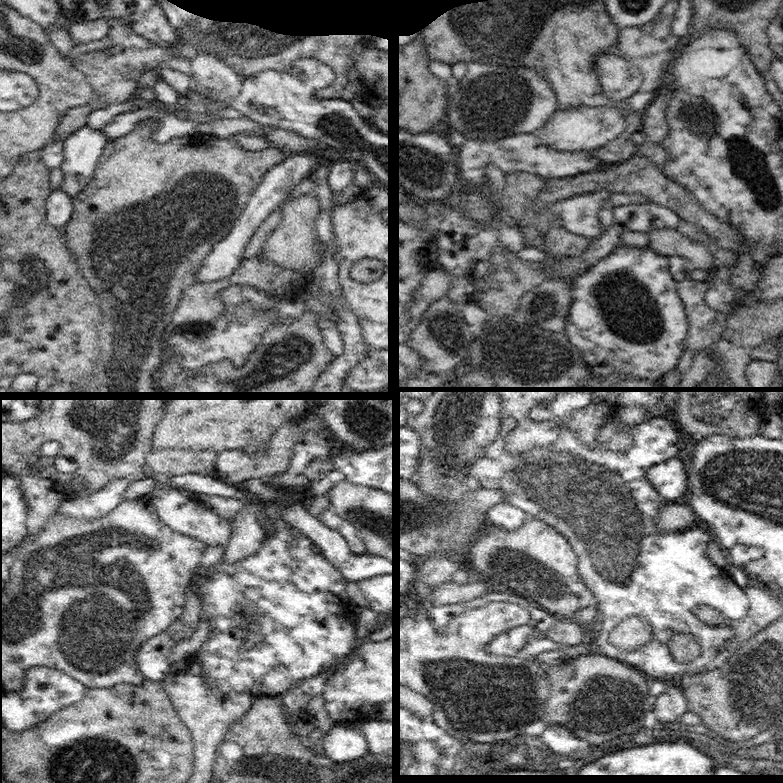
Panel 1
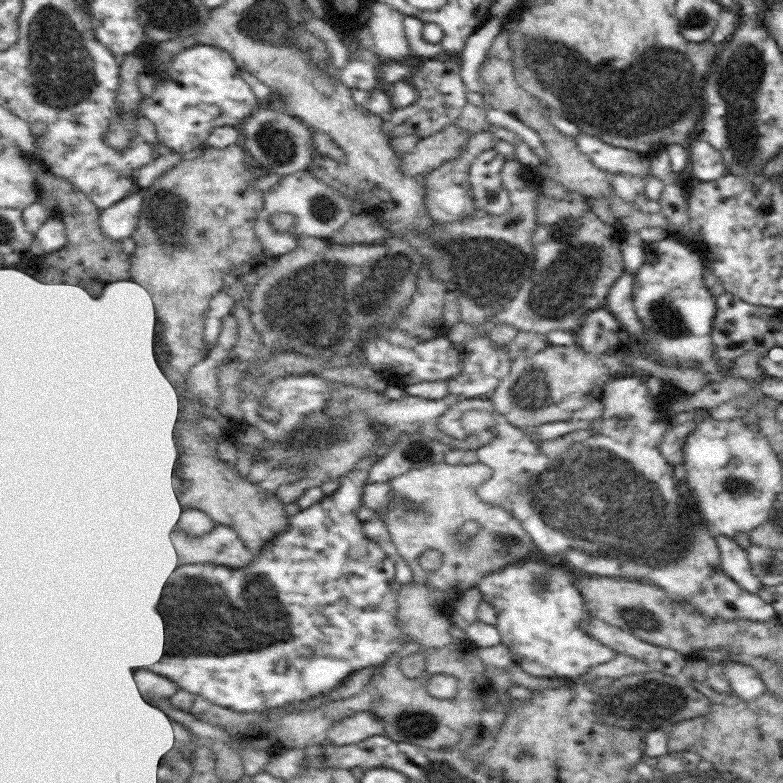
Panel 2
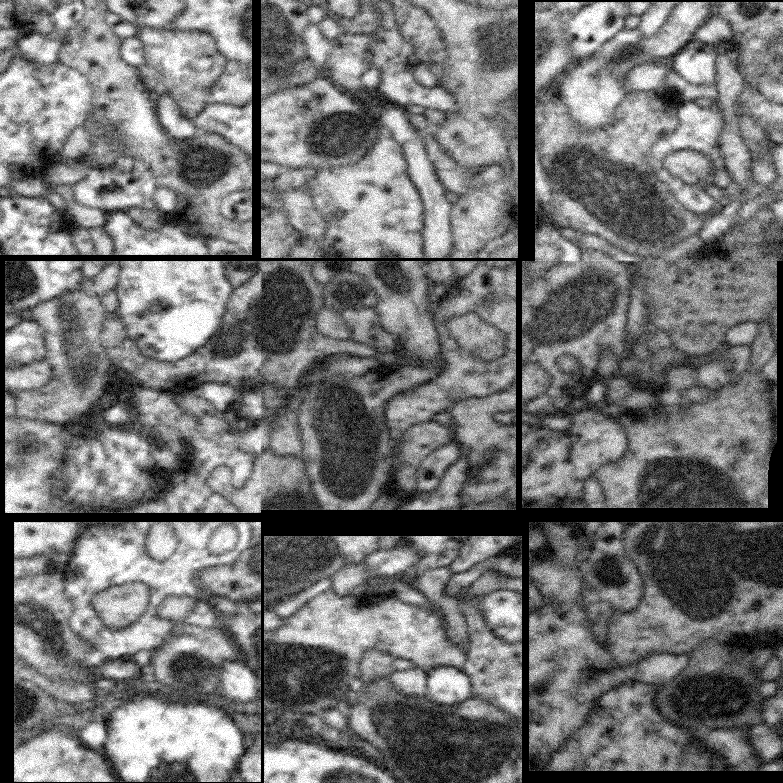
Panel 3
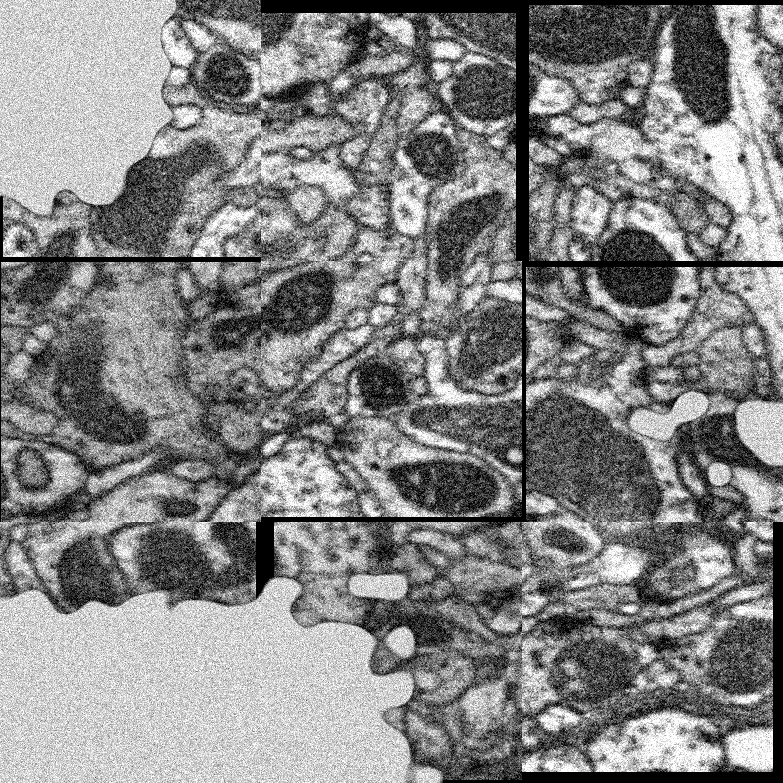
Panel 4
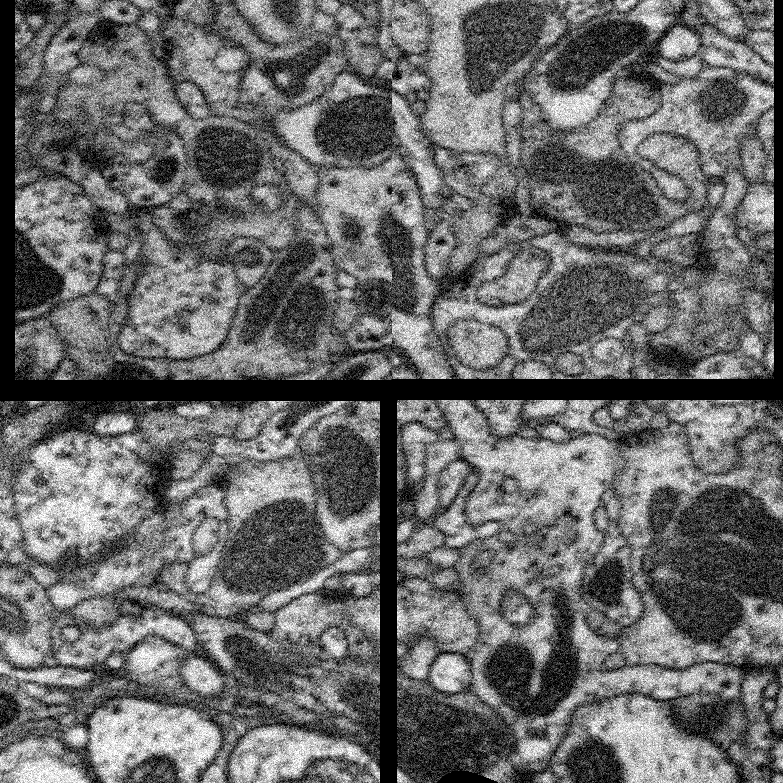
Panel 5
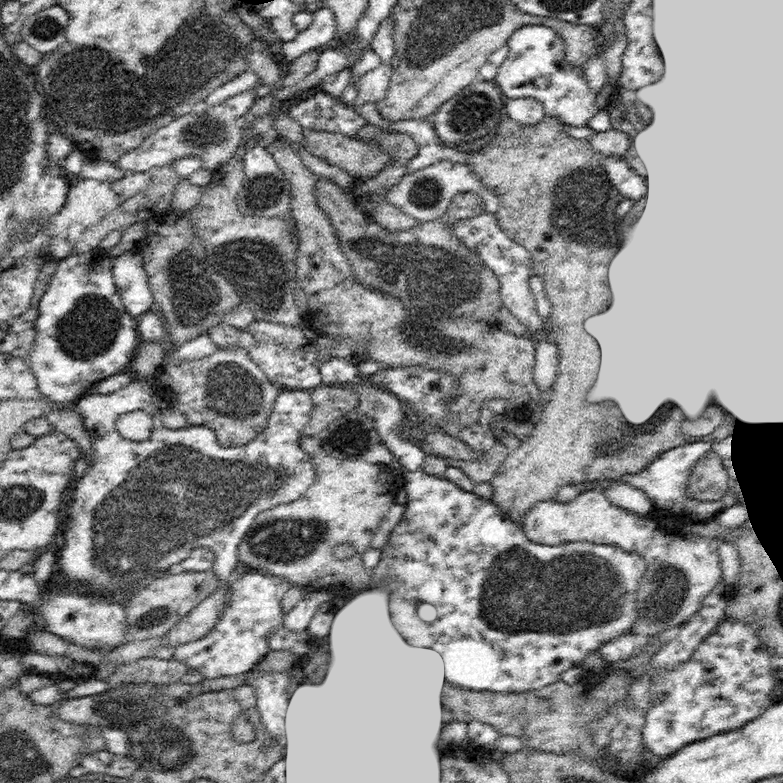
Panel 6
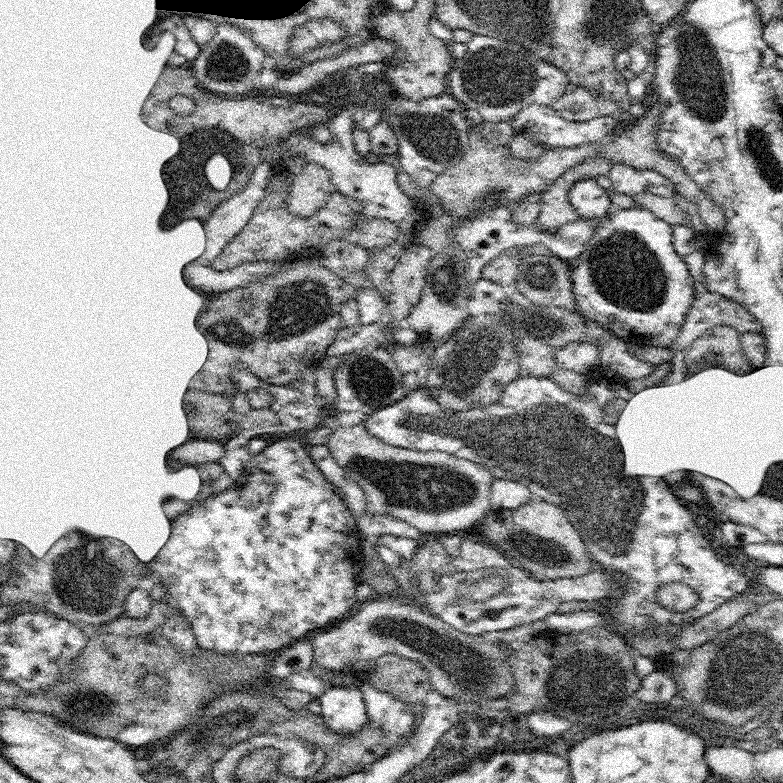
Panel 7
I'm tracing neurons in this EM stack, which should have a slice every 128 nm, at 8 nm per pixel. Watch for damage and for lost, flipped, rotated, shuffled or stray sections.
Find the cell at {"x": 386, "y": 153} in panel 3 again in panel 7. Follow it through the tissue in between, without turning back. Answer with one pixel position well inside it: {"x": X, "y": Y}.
{"x": 375, "y": 185}

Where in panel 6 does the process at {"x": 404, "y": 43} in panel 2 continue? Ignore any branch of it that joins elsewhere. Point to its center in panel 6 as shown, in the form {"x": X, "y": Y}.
{"x": 347, "y": 3}

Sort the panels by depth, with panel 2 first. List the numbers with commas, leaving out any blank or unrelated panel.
2, 6, 4, 7, 1, 3, 5

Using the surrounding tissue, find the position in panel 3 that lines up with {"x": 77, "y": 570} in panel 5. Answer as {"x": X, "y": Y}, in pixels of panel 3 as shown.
{"x": 103, "y": 559}

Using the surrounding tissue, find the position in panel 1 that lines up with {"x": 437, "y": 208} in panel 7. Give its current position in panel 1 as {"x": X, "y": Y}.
{"x": 436, "y": 242}

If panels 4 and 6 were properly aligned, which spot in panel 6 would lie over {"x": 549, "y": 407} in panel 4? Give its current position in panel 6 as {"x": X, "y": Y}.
{"x": 189, "y": 457}

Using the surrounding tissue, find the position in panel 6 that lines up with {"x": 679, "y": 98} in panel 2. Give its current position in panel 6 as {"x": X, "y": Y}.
{"x": 61, "y": 107}

